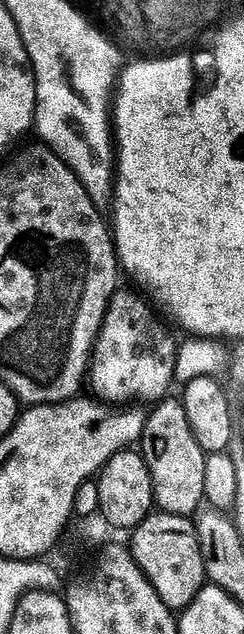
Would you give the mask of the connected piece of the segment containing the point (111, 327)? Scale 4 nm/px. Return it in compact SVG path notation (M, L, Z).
M135 292L115 293L105 310L105 322L98 325L99 337L91 352L89 388L95 391L94 399L107 406L135 406L138 400L146 406L154 405L176 383L175 364L179 360L180 345L175 344L170 330L154 312L156 309Z

